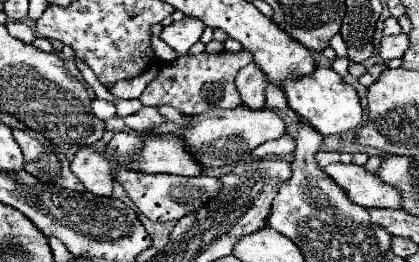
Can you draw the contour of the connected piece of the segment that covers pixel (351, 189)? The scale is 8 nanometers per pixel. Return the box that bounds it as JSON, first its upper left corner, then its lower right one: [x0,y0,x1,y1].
[322,162,402,208]

